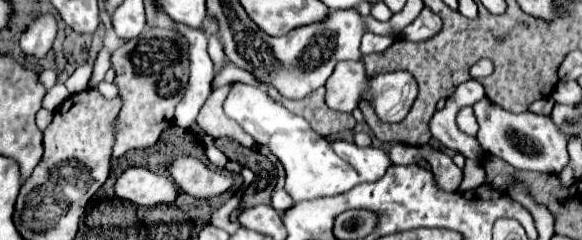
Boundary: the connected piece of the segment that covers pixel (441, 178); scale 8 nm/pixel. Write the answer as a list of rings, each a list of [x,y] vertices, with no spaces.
[[[431,144],[413,146],[413,148],[419,148],[419,160],[429,162],[437,184],[443,190],[447,190],[447,192],[455,192],[457,190],[457,182],[461,182],[463,170],[457,168],[447,154],[443,154],[441,150],[435,150]]]

